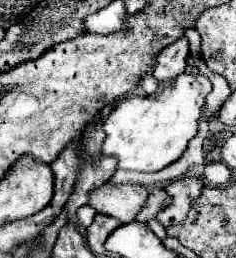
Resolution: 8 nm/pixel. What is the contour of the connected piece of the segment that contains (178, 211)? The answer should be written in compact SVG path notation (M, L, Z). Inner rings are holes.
M181 178L177 182L171 182L165 188L165 192L171 196L171 204L157 214L157 220L163 226L181 224L187 212L191 210L191 204L197 200L201 188L203 188L203 182L195 178Z

